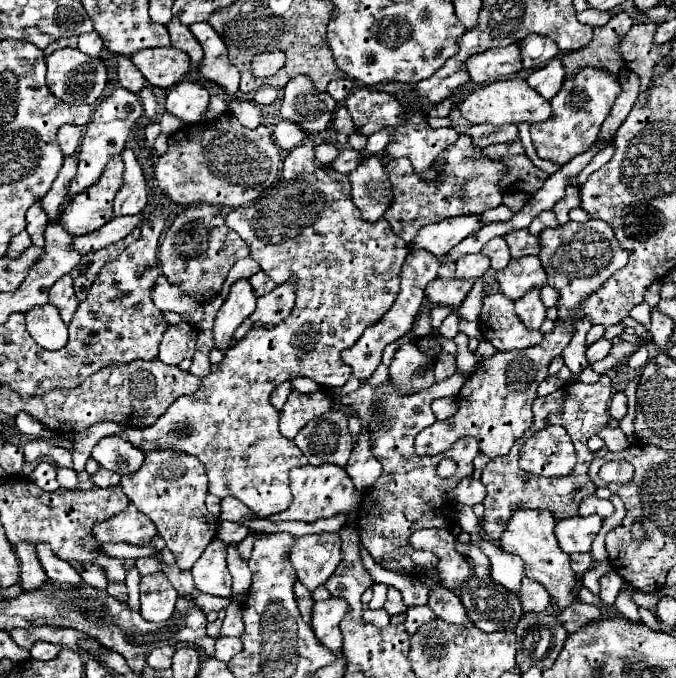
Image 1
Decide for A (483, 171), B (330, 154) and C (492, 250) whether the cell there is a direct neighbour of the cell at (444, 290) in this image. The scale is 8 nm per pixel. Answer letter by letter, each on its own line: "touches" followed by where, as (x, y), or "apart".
A: apart
B: apart
C: apart

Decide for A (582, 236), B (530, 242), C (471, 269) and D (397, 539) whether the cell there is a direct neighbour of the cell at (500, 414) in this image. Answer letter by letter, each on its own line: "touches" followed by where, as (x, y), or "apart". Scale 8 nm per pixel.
A: touches (572, 334)
B: apart
C: apart
D: touches (448, 448)

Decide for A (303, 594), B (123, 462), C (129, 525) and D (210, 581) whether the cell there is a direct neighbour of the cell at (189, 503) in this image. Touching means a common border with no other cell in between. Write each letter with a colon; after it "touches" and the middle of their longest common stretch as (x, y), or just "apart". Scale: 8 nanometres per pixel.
A: apart
B: touches (137, 469)
C: touches (145, 515)
D: touches (201, 553)

